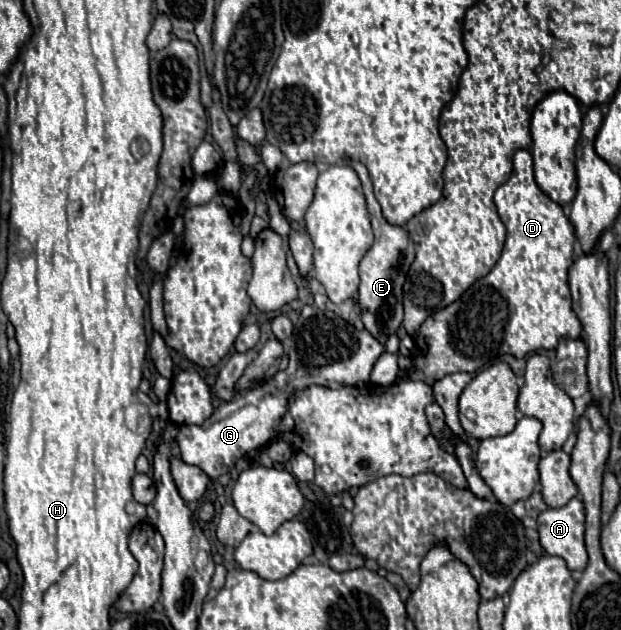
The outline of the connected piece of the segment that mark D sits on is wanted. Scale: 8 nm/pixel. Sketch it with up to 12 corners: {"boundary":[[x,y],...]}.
{"boundary":[[531,153],[495,191],[489,275],[429,315],[409,379],[433,385],[577,339],[575,233]]}

